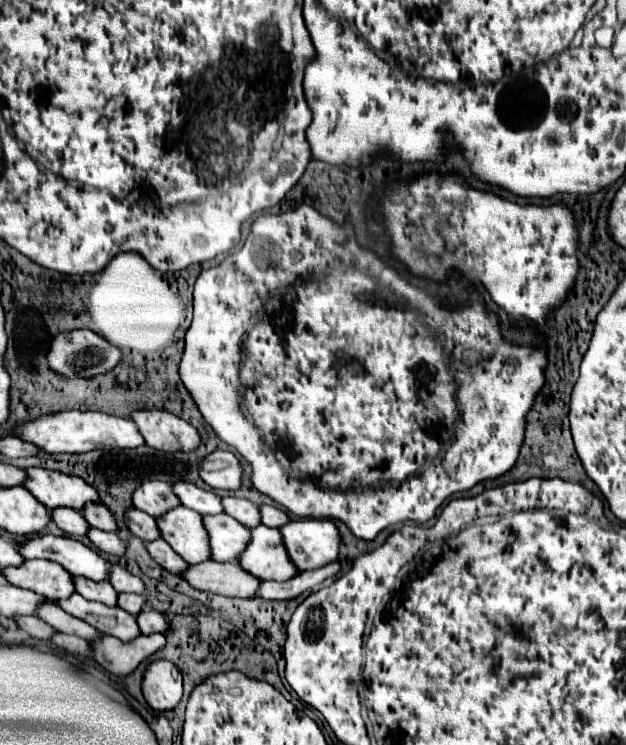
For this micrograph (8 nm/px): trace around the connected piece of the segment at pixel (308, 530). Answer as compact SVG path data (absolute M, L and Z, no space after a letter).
M291 520L281 526L289 560L305 572L337 560L339 532L331 520Z

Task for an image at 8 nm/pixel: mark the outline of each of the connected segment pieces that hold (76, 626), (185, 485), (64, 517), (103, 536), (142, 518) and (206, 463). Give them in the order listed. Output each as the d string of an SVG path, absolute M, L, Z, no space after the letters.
M43 602L41 610L37 610L37 618L41 618L43 622L47 622L49 626L53 626L57 632L63 632L63 634L73 634L73 636L79 636L85 640L93 640L93 638L101 636L101 632L97 632L93 626L85 624L79 618L73 618L71 614L63 612L53 602Z
M175 482L173 486L173 494L177 494L179 502L185 508L191 508L199 514L221 514L221 498L217 498L213 492L207 492L203 488L197 488L191 482Z
M69 508L51 510L51 520L69 536L85 536L89 530L89 524L77 510L69 510Z
M91 528L89 534L87 534L87 538L101 552L109 552L109 554L117 554L117 556L123 556L123 552L125 552L125 544L117 538L115 532L103 532L103 530Z
M129 508L129 514L125 514L125 524L127 524L129 532L141 540L157 540L159 538L155 518L137 508Z
M215 450L201 460L199 476L211 488L237 490L241 486L241 464L233 452Z

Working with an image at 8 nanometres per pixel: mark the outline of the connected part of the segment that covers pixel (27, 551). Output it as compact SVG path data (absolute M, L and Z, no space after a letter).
M33 536L21 544L15 544L21 550L21 556L27 558L45 558L61 564L73 576L85 576L95 582L107 580L107 562L89 546L81 544L69 536Z

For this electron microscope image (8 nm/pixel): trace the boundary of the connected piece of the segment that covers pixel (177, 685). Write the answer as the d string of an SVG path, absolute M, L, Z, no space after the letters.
M169 660L151 662L145 668L141 690L153 710L173 710L183 696L183 684L177 666L173 666Z

